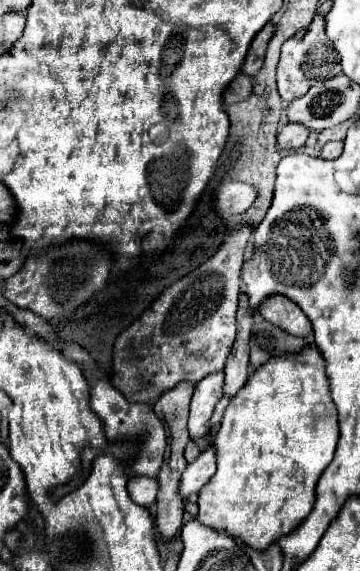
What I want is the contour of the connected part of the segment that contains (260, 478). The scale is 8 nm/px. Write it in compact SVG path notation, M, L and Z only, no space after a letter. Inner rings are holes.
M315 344L307 346L299 356L281 356L269 360L253 376L249 376L245 388L229 402L221 430L215 436L219 452L219 464L215 476L199 492L197 520L213 530L225 532L231 538L243 540L249 548L263 552L275 544L281 536L293 532L313 510L315 486L323 470L329 466L335 454L339 438L335 402L329 394L323 356L319 356Z

